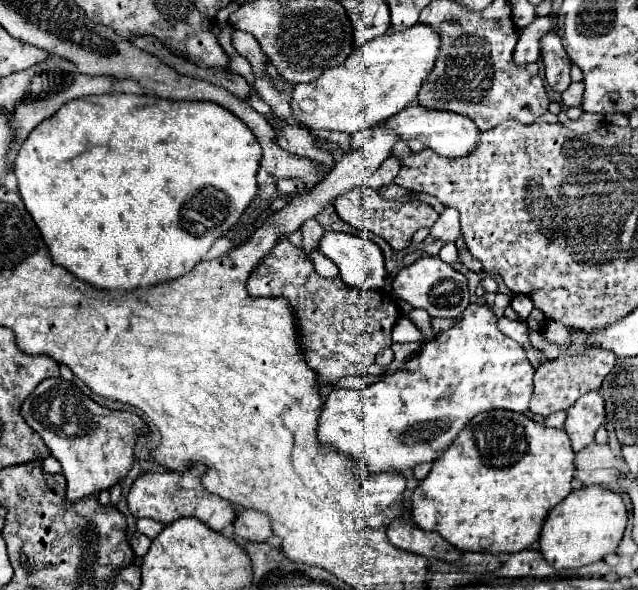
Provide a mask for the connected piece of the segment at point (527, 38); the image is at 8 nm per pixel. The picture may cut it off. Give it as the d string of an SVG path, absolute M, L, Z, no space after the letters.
M543 16L543 18L535 18L531 26L527 26L525 30L521 30L519 34L519 42L515 48L515 62L517 64L531 64L539 60L541 48L539 48L539 40L541 36L551 30L553 26L553 16Z

